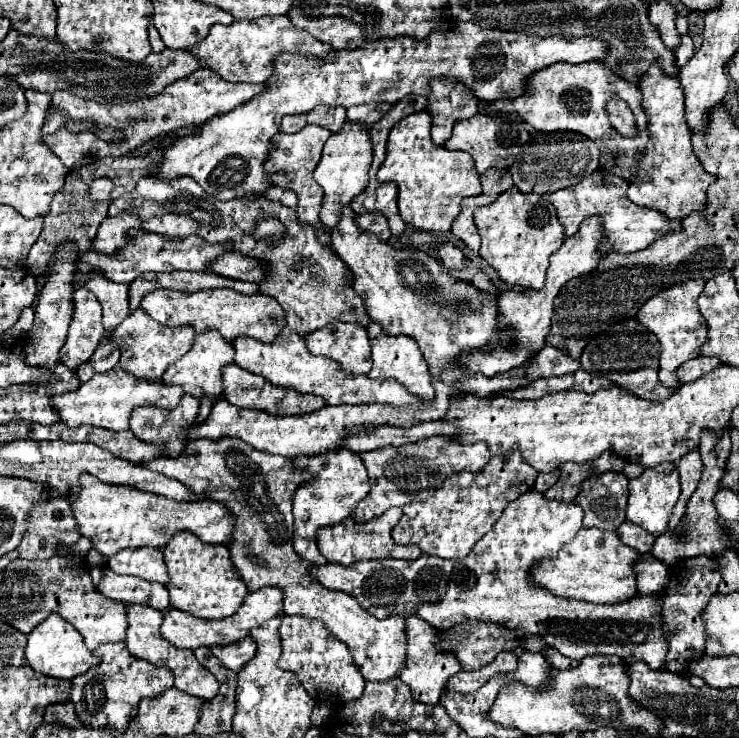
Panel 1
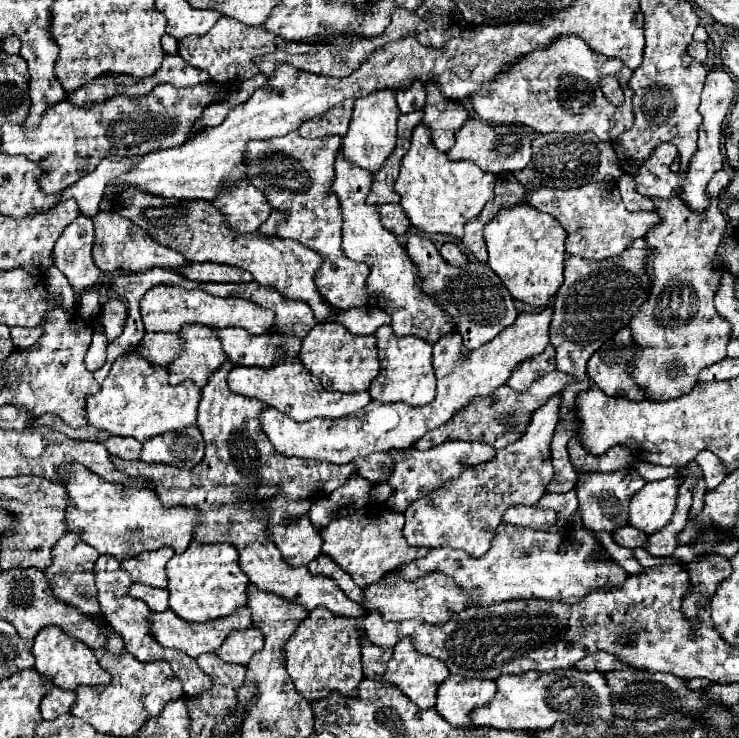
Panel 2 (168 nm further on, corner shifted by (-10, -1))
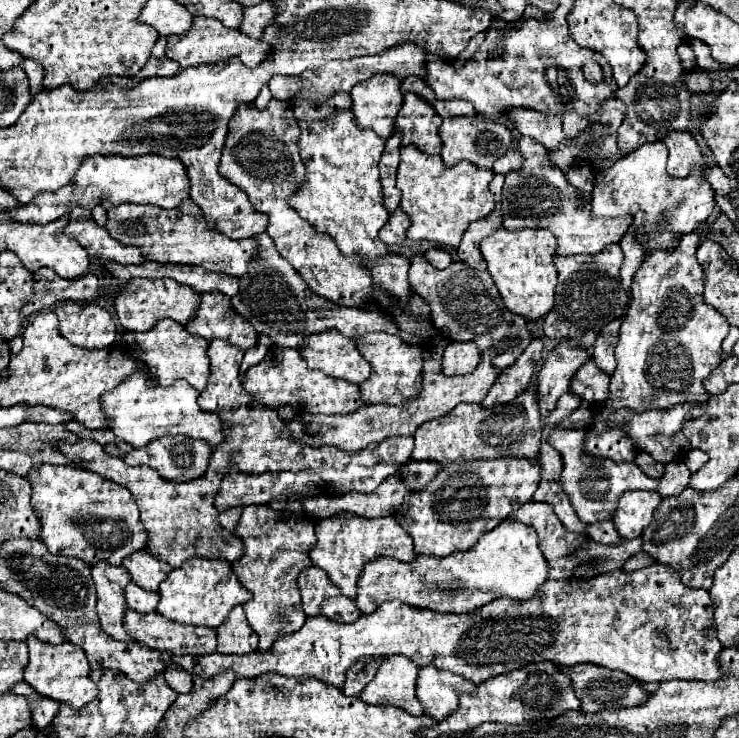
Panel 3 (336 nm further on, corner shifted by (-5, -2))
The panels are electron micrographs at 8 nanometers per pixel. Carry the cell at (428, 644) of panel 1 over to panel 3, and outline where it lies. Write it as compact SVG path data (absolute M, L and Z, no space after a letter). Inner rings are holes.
M388 656L374 680L362 690L360 698L366 704L382 704L382 706L398 706L414 716L422 716L424 708L416 698L416 680L420 668L406 656Z

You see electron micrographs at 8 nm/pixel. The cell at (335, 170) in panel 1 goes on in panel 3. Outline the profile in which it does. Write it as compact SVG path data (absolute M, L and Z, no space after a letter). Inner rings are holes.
M376 74L370 80L358 82L350 94L356 126L360 130L374 130L380 138L388 140L402 108L400 80L394 80L394 76Z

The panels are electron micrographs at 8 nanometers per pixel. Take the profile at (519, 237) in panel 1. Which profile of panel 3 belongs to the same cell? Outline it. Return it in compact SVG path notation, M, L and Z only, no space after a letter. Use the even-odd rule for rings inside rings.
M500 226L496 232L492 232L482 240L480 250L488 264L488 272L510 312L536 320L552 310L554 288L556 288L556 266L554 266L556 236L550 230L546 228L506 230L504 226Z

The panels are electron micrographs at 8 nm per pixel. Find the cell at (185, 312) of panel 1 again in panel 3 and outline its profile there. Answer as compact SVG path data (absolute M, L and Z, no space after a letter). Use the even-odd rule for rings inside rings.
M134 278L126 284L126 288L122 288L118 298L114 300L114 306L116 306L116 314L124 330L148 332L150 328L154 328L158 320L164 320L164 318L172 318L180 324L186 324L198 312L200 294L196 294L190 286L178 284L176 280L170 280L170 278L160 278L160 280L158 278L154 280Z

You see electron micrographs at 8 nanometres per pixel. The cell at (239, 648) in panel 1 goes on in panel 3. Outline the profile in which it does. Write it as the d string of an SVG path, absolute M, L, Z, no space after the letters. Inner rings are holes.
M236 606L226 624L218 628L220 654L250 654L258 648L258 636L252 632L242 606Z

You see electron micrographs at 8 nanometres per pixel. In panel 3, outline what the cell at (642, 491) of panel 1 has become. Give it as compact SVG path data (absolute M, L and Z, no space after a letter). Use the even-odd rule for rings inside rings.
M624 492L616 516L612 518L622 538L638 538L642 530L654 520L654 514L662 502L658 492Z

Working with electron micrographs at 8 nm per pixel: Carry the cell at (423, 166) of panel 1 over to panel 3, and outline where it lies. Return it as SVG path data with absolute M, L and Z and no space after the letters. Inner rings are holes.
M414 144L402 146L400 168L396 178L396 188L402 192L400 208L410 218L410 228L406 232L408 238L430 240L456 248L468 224L492 212L494 198L488 190L488 184L494 172L482 170L470 162L460 162L452 168L444 168L438 176L438 162L438 156L424 154Z

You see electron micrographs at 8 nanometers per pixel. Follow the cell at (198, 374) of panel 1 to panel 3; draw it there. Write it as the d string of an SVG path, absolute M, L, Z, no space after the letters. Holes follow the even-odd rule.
M160 320L150 332L126 332L124 340L128 354L140 358L150 368L150 374L160 386L170 386L182 378L198 392L206 388L210 376L210 358L206 354L208 342L202 340L202 336L190 334L182 324L174 320Z

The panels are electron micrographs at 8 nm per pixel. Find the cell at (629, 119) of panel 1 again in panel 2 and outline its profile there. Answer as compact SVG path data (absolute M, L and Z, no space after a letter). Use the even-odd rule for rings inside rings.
M611 75L607 77L601 77L599 79L599 87L603 91L603 95L613 103L613 105L623 105L623 91L619 87L619 81Z

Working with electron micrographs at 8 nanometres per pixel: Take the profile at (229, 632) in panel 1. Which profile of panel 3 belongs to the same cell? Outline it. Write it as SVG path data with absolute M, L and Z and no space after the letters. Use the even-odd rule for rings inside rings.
M128 610L126 616L124 616L124 628L126 628L126 632L136 642L140 642L140 644L144 644L144 646L148 646L152 650L160 650L160 652L204 656L204 654L212 654L216 650L216 630L214 628L206 628L206 626L186 626L186 624L170 622L170 620L166 620L158 612L140 614L140 612Z

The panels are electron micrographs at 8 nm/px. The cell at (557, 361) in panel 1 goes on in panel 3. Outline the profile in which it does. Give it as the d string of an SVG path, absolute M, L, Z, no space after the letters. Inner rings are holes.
M534 338L526 350L518 356L514 364L510 364L494 382L488 396L482 400L482 406L494 406L494 404L506 404L514 400L528 384L532 374L542 362L542 340Z

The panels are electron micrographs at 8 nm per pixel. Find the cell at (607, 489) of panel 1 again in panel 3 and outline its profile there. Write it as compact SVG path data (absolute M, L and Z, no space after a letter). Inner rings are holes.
M556 426L554 434L550 436L550 444L562 454L564 470L560 480L570 496L576 514L584 524L612 520L618 500L626 490L652 490L652 484L658 484L658 480L646 476L634 462L612 464L598 456L586 456L586 452L582 452L582 436L586 436L586 430L562 430Z

